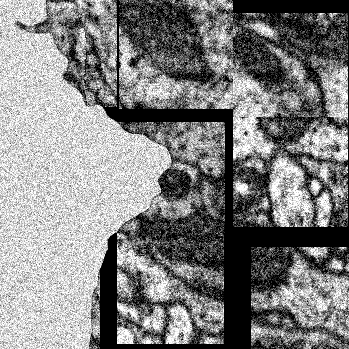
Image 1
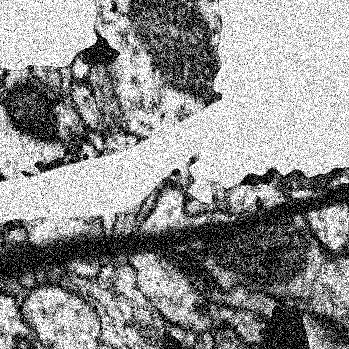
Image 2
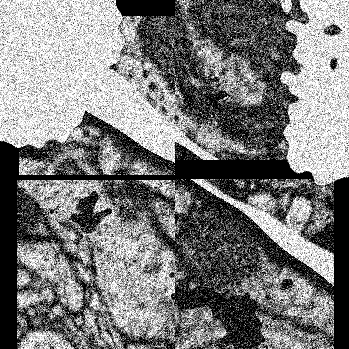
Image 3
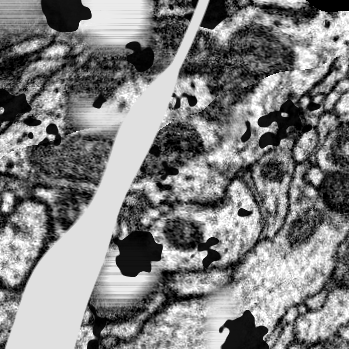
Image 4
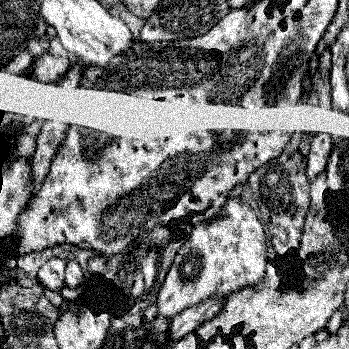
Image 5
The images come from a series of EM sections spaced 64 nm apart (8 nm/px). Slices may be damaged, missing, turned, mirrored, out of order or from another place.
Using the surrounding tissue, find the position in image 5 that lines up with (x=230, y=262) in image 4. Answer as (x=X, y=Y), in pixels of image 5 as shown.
(x=236, y=280)

